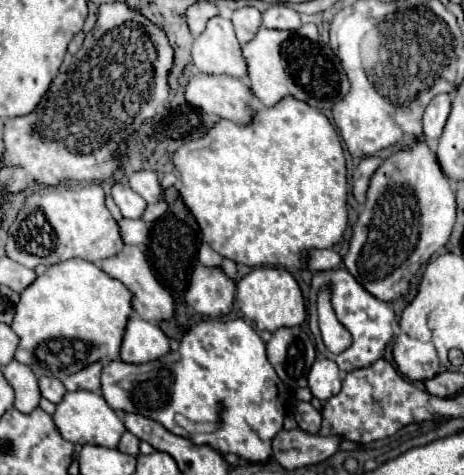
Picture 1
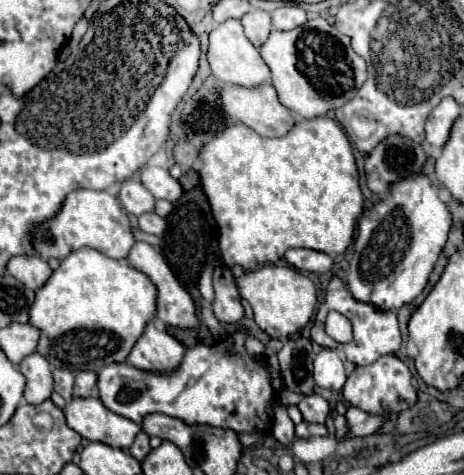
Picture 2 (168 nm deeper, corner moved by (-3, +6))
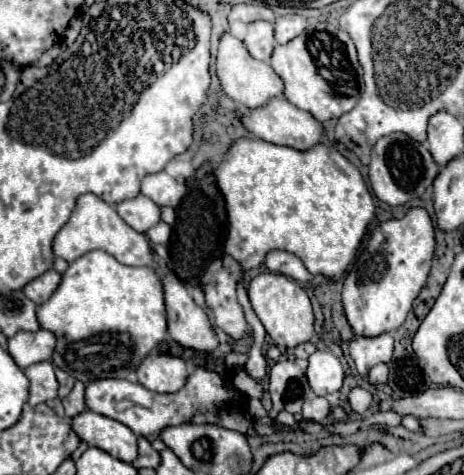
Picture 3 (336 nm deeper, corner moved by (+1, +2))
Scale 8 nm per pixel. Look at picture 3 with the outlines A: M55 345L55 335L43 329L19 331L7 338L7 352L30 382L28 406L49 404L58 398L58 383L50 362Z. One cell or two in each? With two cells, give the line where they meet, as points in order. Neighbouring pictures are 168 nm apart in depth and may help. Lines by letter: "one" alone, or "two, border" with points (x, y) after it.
A: two, border (49, 361), (37, 361), (23, 370)

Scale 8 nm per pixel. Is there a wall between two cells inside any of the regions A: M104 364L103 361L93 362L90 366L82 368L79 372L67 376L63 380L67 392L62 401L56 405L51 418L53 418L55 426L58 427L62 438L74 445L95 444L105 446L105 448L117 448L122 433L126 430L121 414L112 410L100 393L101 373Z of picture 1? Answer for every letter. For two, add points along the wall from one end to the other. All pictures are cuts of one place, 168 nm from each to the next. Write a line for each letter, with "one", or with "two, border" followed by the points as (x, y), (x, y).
A: two, border (67, 391), (87, 389), (99, 392)

